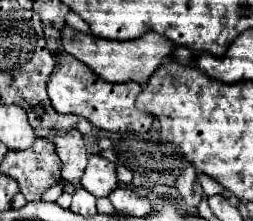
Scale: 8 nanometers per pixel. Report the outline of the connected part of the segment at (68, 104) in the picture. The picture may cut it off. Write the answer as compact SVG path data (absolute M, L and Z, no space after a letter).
M69 54L59 56L65 64L57 70L51 72L49 82L47 82L47 94L51 98L53 108L59 114L77 114L87 118L93 126L109 130L109 132L147 132L153 122L153 114L139 112L135 108L135 96L141 90L141 84L137 82L121 82L121 84L111 84L93 74L83 62Z

